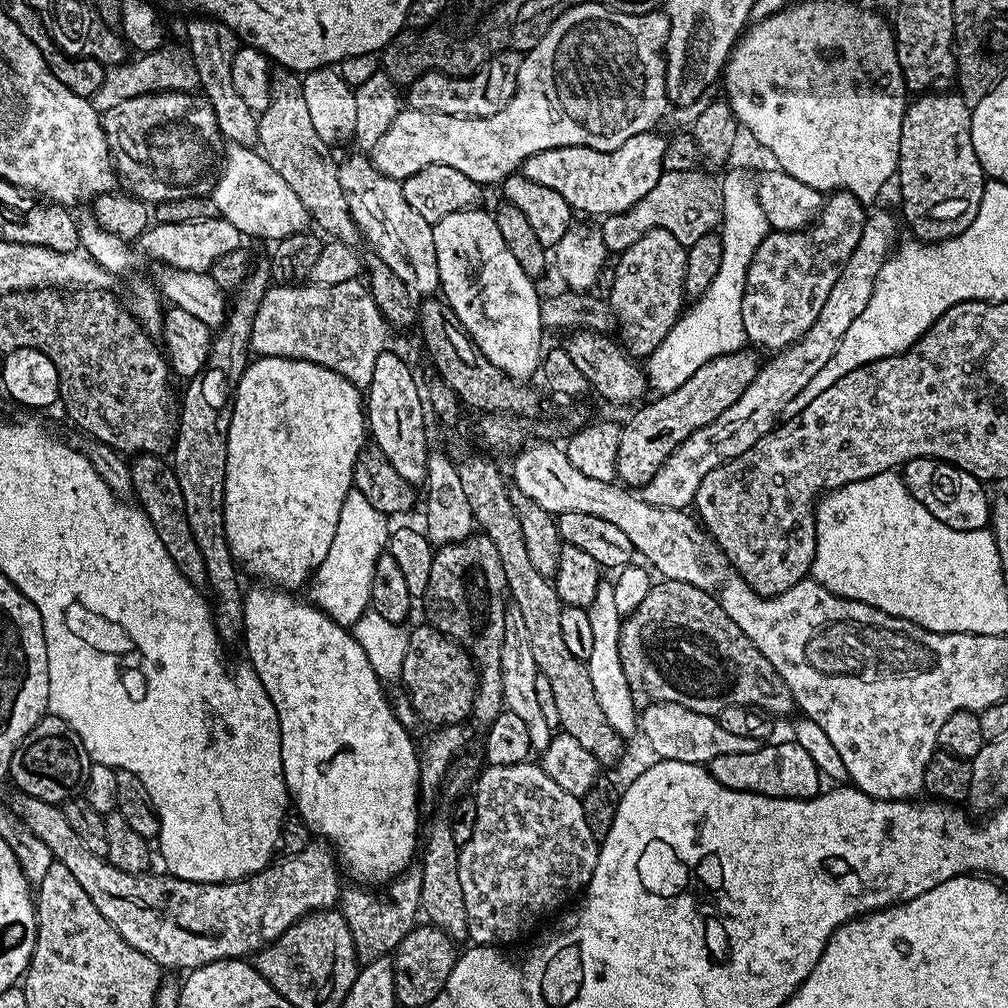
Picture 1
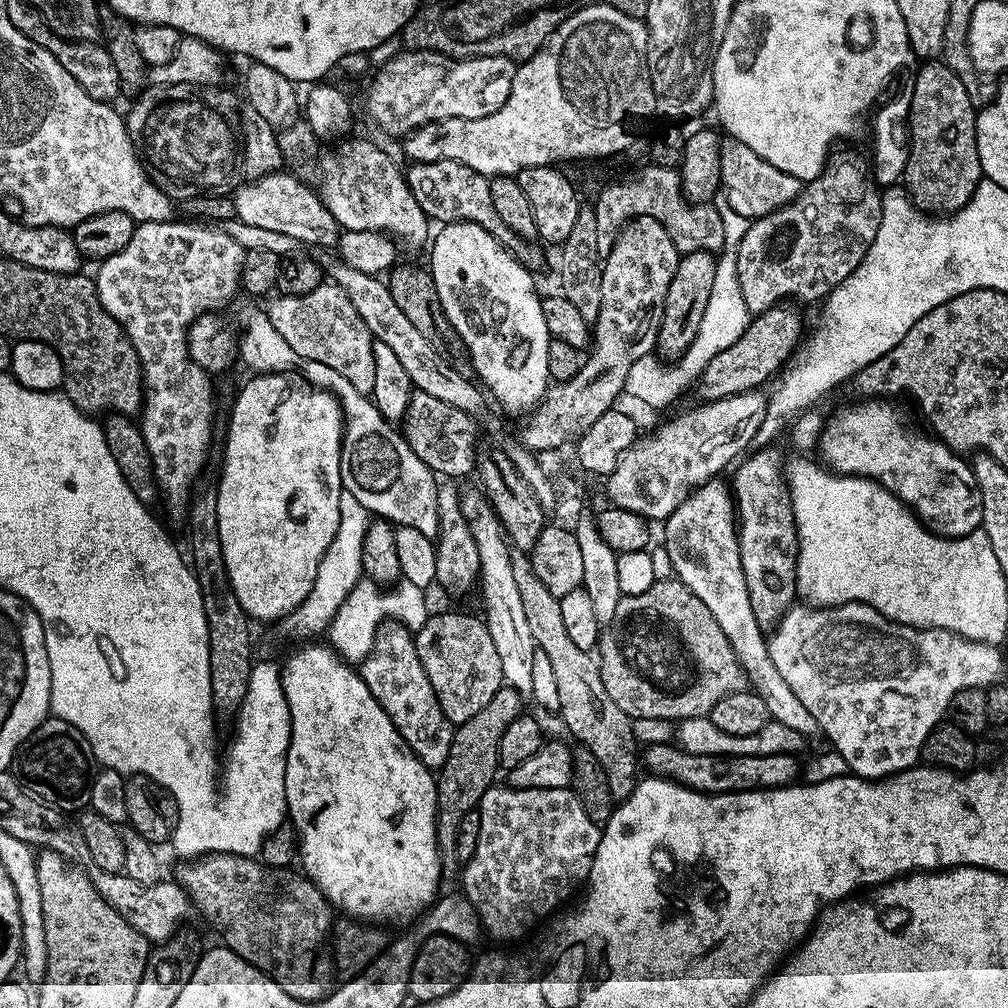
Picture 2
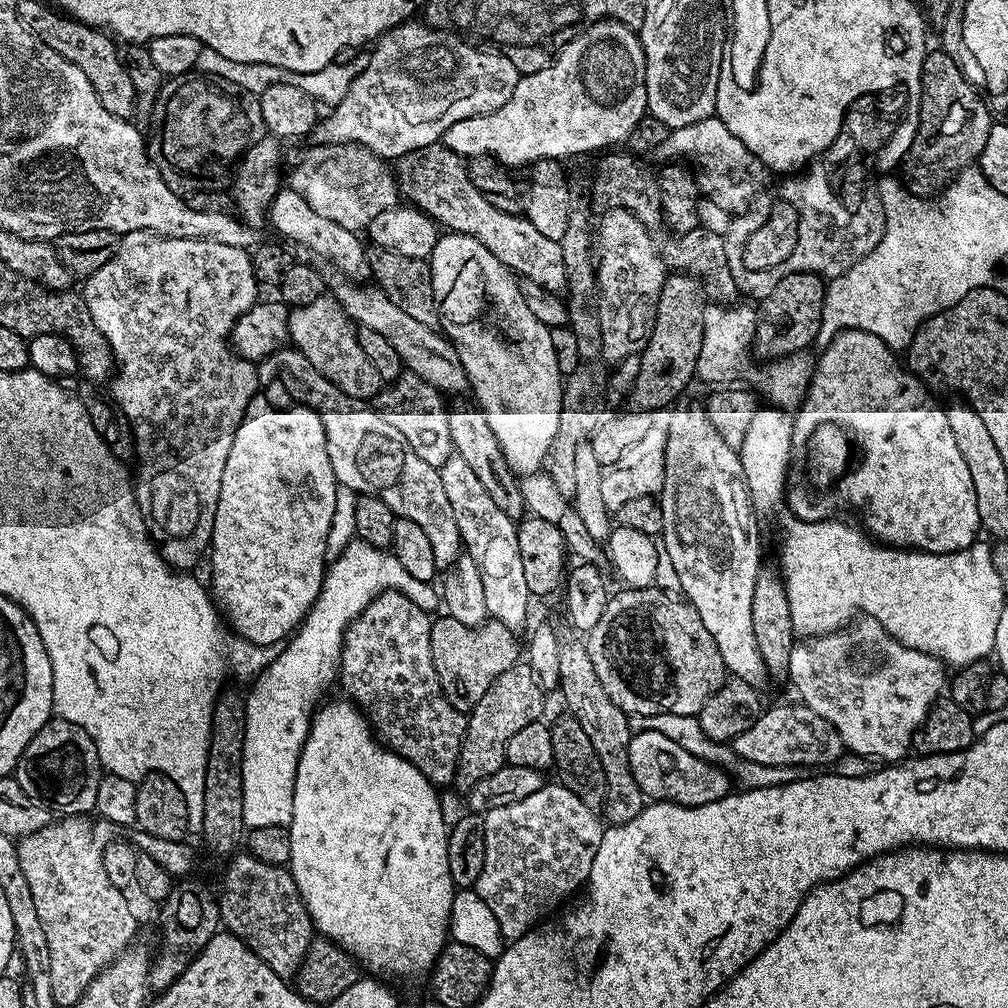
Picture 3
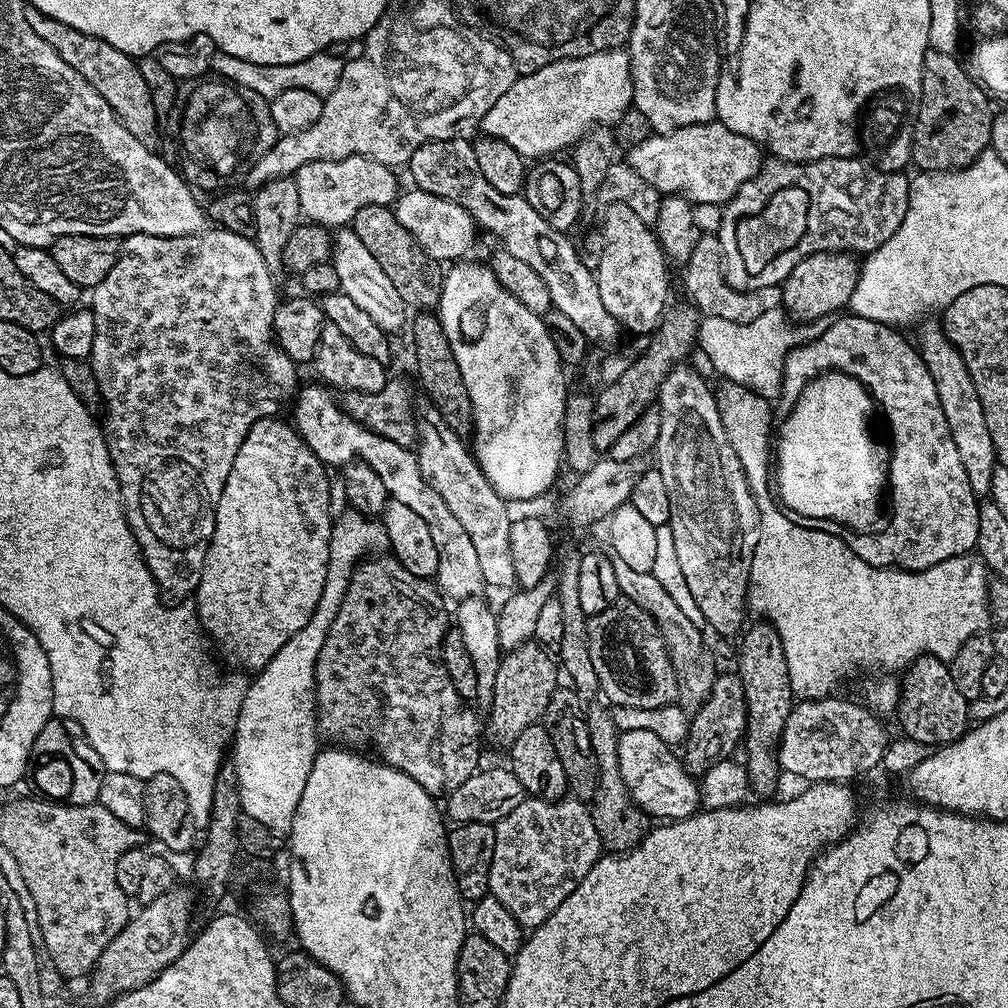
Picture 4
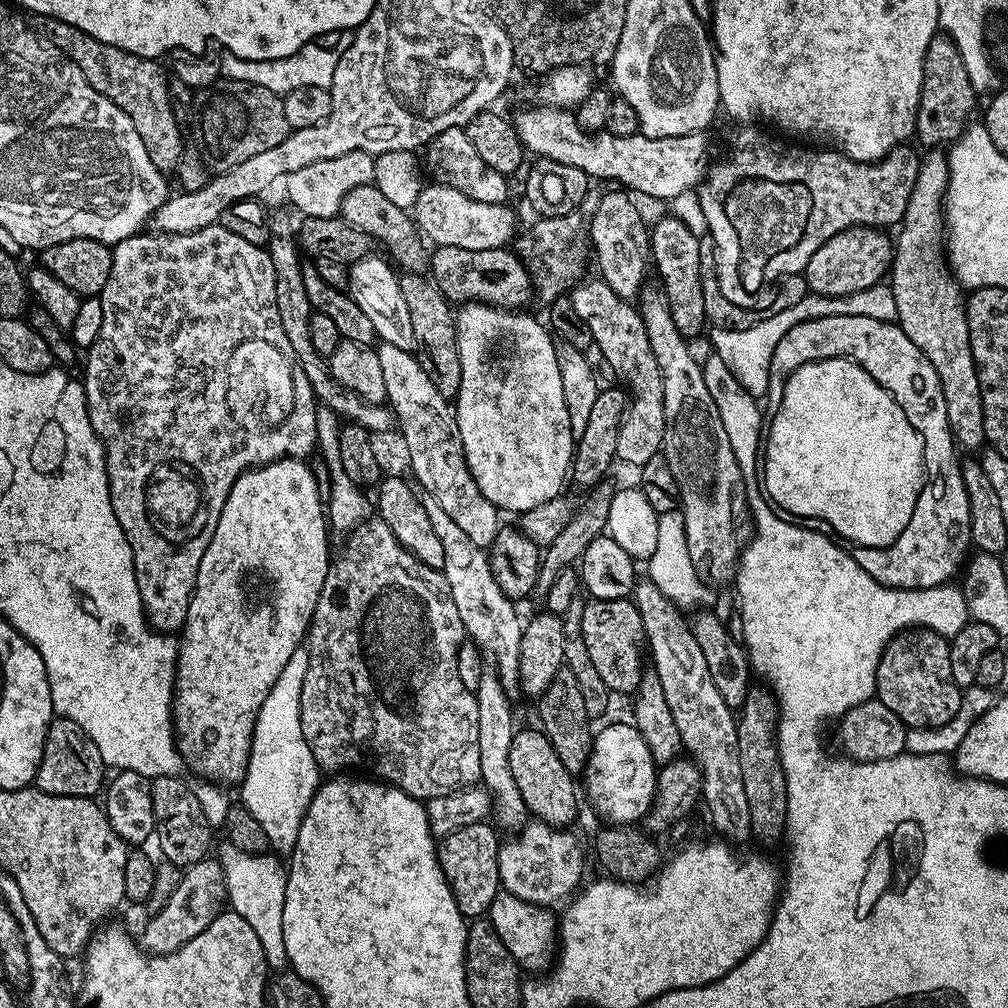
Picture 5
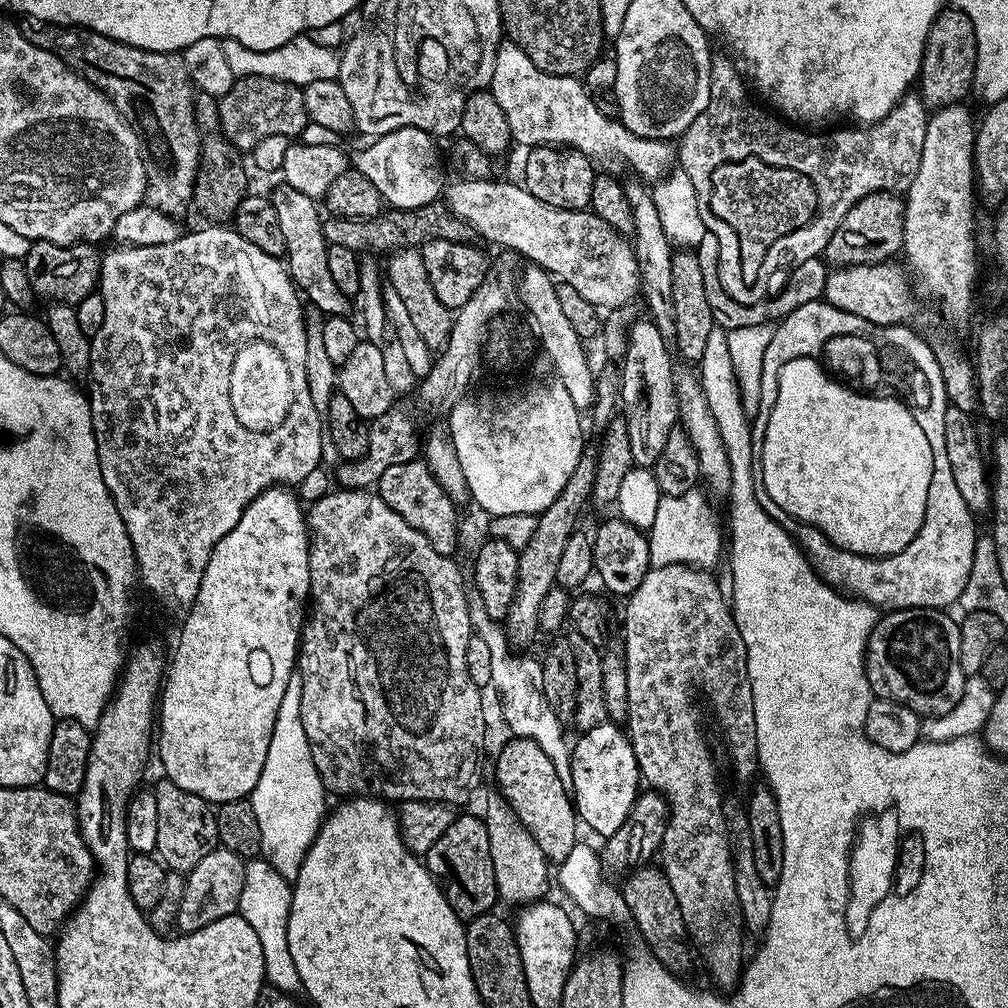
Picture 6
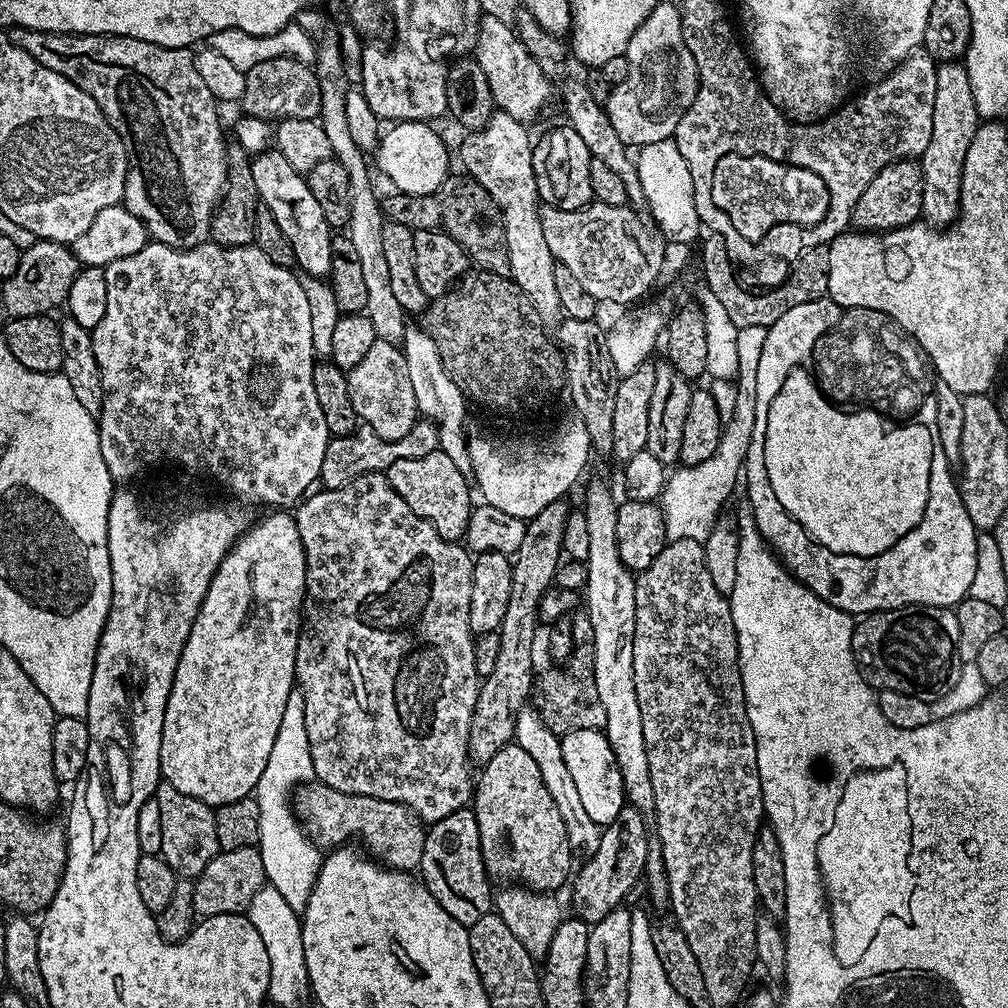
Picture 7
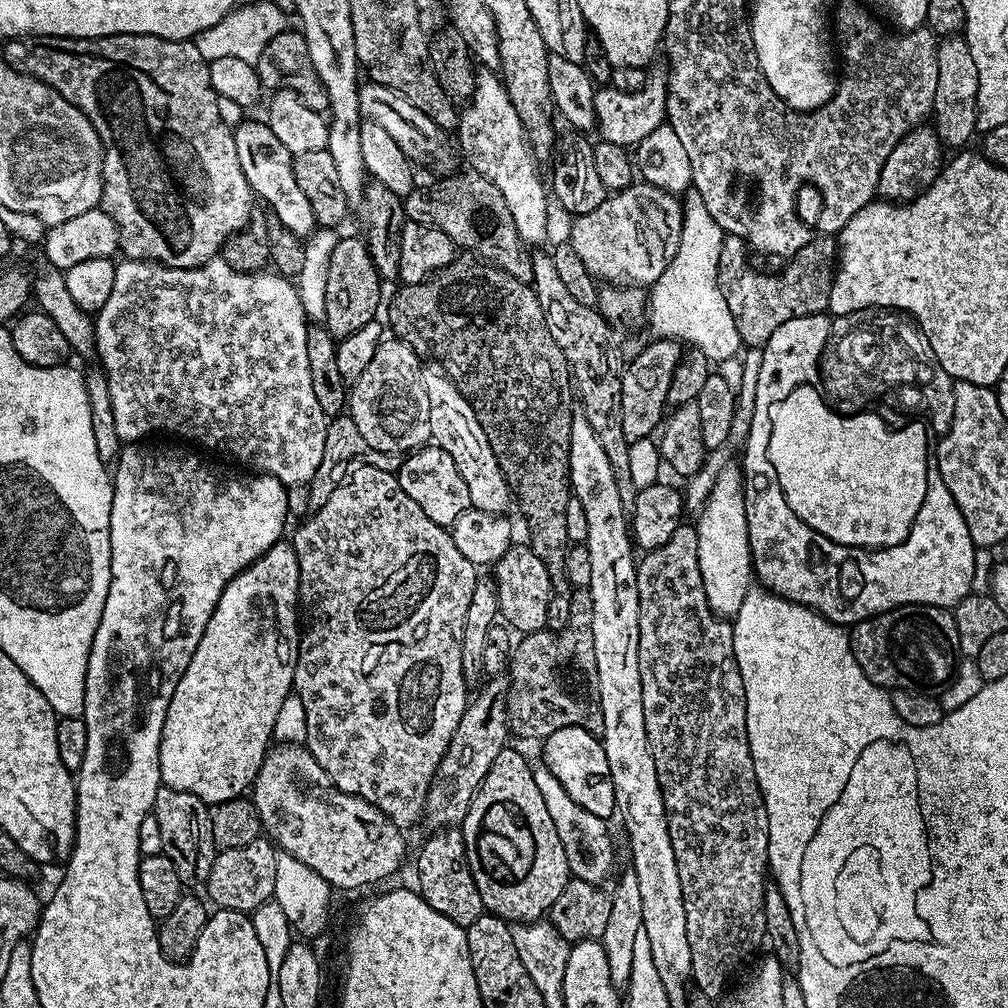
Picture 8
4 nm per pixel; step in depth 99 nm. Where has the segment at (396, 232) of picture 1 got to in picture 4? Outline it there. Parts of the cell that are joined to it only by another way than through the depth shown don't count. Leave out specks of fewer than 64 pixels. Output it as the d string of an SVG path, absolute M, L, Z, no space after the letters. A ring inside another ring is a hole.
M351 156L341 160L310 162L296 171L294 177L303 215L311 223L322 224L329 230L351 225L362 206L391 205L398 195L396 176L389 165L371 160L369 156Z

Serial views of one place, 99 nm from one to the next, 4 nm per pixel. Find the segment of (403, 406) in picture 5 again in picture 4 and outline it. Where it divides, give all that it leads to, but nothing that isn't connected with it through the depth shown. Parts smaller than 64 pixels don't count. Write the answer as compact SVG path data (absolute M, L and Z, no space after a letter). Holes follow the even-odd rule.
M421 407L416 412L416 424L418 447L415 453L416 461L420 463L422 470L422 478L426 478L426 482L430 482L434 490L438 490L438 498L442 498L446 506L450 506L450 514L454 514L454 518L462 522L466 534L470 534L470 542L474 542L474 551L478 554L485 585L489 589L515 589L517 582L514 578L514 562L510 559L508 541L514 516L513 513L508 513L509 505L482 474L473 449L464 445L467 444L465 437L454 434L446 418L442 418L436 408Z

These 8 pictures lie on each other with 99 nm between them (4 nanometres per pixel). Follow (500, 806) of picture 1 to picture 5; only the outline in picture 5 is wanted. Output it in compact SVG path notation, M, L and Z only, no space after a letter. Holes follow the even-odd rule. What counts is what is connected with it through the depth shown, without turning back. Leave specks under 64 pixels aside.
M535 818L529 819L527 823L525 823L524 827L519 829L515 833L516 836L513 840L505 839L500 846L500 857L498 858L498 870L500 871L500 887L505 892L509 892L510 894L514 894L514 898L522 898L522 902L528 902L530 904L534 904L537 906L552 906L552 903L562 899L564 896L569 896L579 887L579 882L582 872L584 870L584 844L580 840L579 836L572 832L573 829L558 829L554 827L552 824L545 824L542 820L537 820Z

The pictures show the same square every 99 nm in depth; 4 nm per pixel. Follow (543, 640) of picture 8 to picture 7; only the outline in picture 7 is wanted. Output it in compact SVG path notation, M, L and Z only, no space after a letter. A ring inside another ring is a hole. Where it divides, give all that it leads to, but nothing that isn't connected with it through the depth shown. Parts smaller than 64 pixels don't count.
M580 610L572 616L572 630L584 642L577 643L576 651L561 667L564 668L561 672L548 672L541 680L539 677L538 694L540 690L540 697L534 701L535 707L546 722L548 729L557 734L573 732L574 730L590 730L591 728L603 730L606 726L606 710L602 706L602 698L598 698L598 686L594 682L594 658L592 657L591 643L588 643L592 639L592 627L590 626L590 618L587 611Z

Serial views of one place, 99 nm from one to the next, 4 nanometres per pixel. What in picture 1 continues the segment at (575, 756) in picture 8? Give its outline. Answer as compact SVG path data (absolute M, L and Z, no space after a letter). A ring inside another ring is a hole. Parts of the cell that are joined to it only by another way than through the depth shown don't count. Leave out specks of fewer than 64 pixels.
M794 742L788 744L765 743L749 752L718 754L706 765L712 777L722 786L739 792L753 792L759 796L782 798L783 800L809 800L820 795L822 777L814 758Z

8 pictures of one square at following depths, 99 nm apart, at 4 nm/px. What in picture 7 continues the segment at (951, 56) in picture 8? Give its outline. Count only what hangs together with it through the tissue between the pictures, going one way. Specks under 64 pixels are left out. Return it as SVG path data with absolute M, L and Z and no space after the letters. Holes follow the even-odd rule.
M944 62L936 70L936 89L934 90L934 126L932 141L926 146L924 155L918 163L924 175L922 188L922 216L933 226L948 226L960 214L960 191L962 190L962 166L966 162L966 150L970 150L970 142L974 142L976 129L980 127L982 117L974 106L974 90L970 90L970 74L960 62Z

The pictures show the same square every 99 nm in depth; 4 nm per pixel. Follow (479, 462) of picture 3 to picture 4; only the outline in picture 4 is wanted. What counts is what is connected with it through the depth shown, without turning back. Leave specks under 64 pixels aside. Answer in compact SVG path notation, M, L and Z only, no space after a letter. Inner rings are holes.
M420 314L412 324L412 344L416 347L416 372L420 375L420 384L428 391L431 407L436 408L442 418L454 430L454 434L468 438L473 435L474 421L472 403L466 390L466 382L462 382L462 370L458 370L458 362L454 358L454 350L450 350L450 342L440 325L439 315Z

